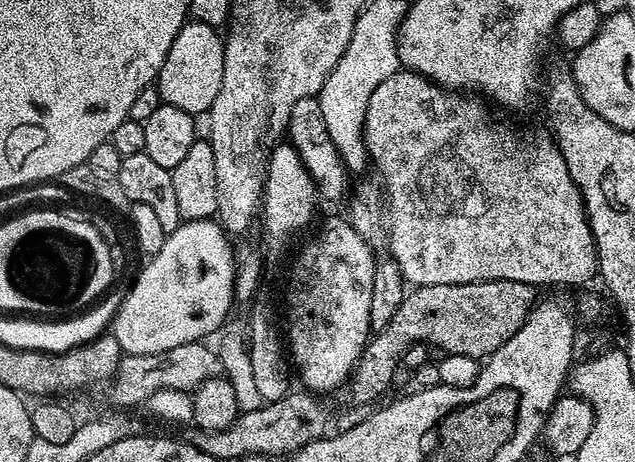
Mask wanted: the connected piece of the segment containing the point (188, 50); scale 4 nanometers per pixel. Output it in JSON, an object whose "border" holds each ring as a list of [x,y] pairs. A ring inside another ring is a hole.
{"border":[[[195,21],[185,23],[176,33],[164,65],[160,65],[156,86],[163,103],[176,105],[176,109],[184,109],[184,113],[195,117],[205,116],[212,101],[216,101],[216,93],[220,93],[220,85],[224,85],[225,48],[219,28]]]}

